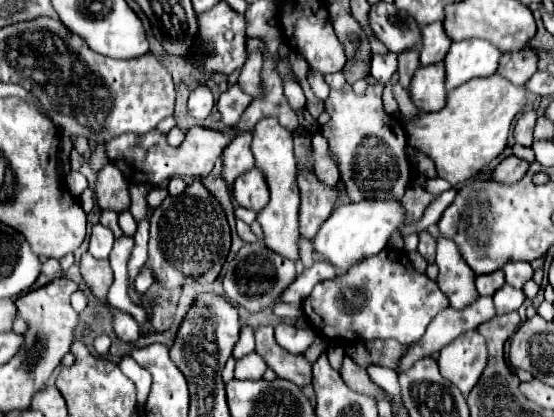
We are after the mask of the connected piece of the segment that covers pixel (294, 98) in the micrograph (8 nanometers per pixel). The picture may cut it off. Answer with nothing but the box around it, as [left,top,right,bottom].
[284,78,306,110]

